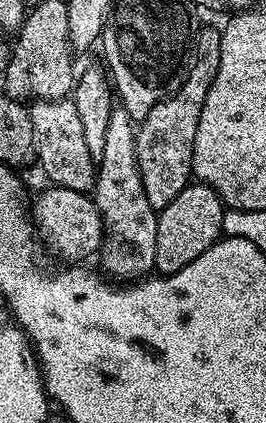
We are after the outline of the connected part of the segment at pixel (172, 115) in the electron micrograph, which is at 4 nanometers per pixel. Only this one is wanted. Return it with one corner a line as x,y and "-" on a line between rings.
202,25
197,31
193,67
187,80
183,80
171,97
155,104
136,127
139,176
143,176
143,192
147,192
153,210
159,212
167,208
167,204
171,204
171,200
175,200
194,177
193,149
195,132
199,129
199,112
203,112
203,103
207,100
207,92
211,92
215,72
219,72
220,55
221,30

